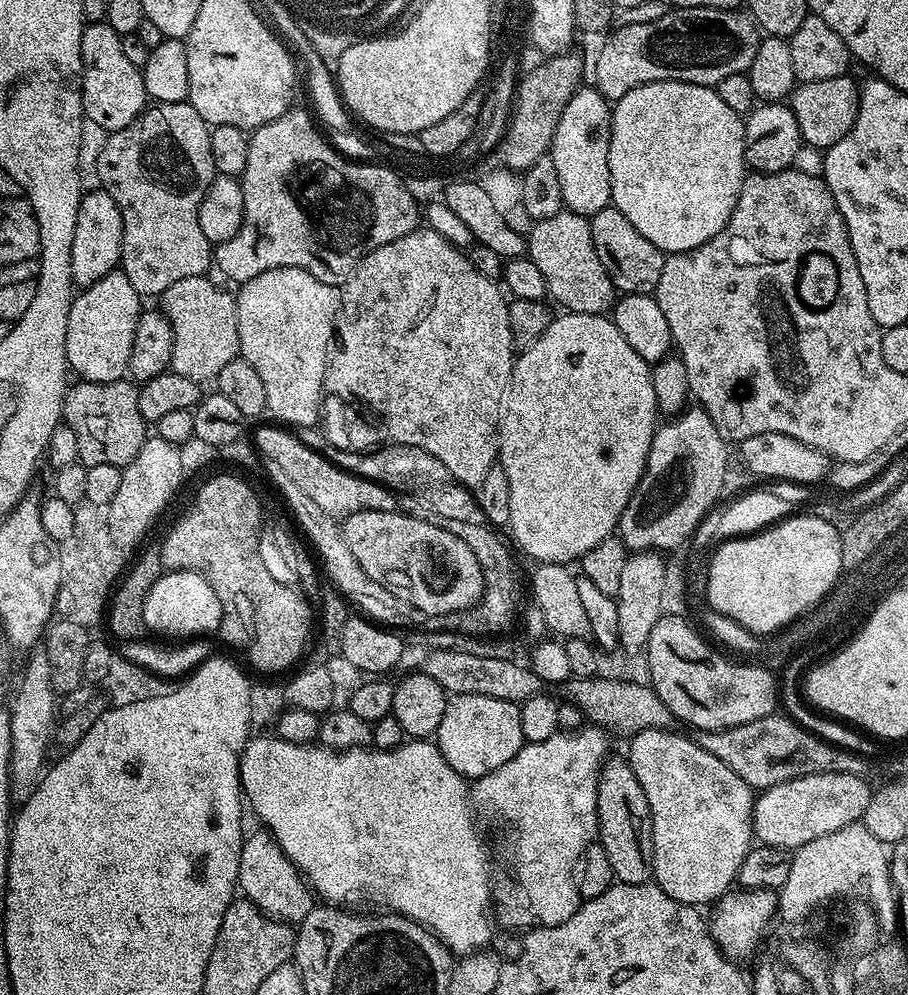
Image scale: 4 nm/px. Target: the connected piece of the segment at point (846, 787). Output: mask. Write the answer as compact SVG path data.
M827 772L763 789L752 805L753 837L771 848L795 850L806 846L806 842L814 842L814 838L822 838L822 834L834 834L834 830L842 830L842 826L863 821L874 791L873 785L866 781L864 776Z

